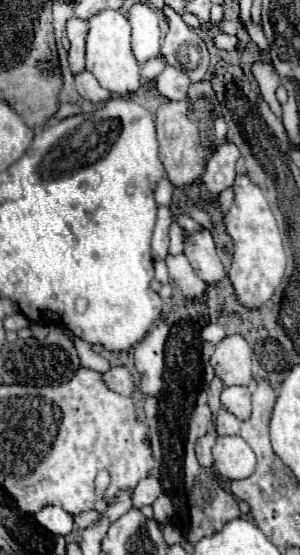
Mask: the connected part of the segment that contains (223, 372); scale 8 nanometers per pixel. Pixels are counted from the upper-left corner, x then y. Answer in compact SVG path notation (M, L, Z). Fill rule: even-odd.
M227 335L215 345L210 362L215 367L215 375L223 385L249 385L251 383L251 347L241 335Z

